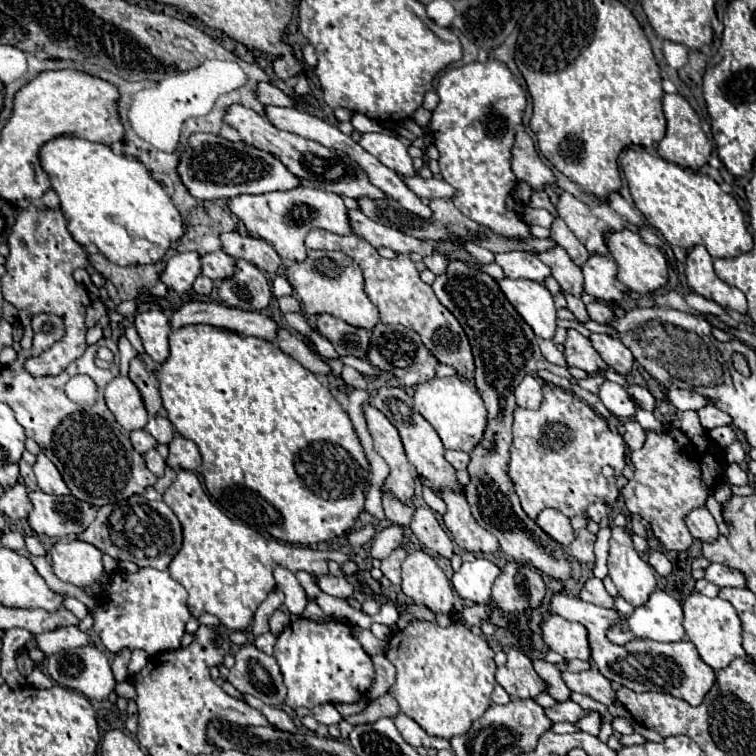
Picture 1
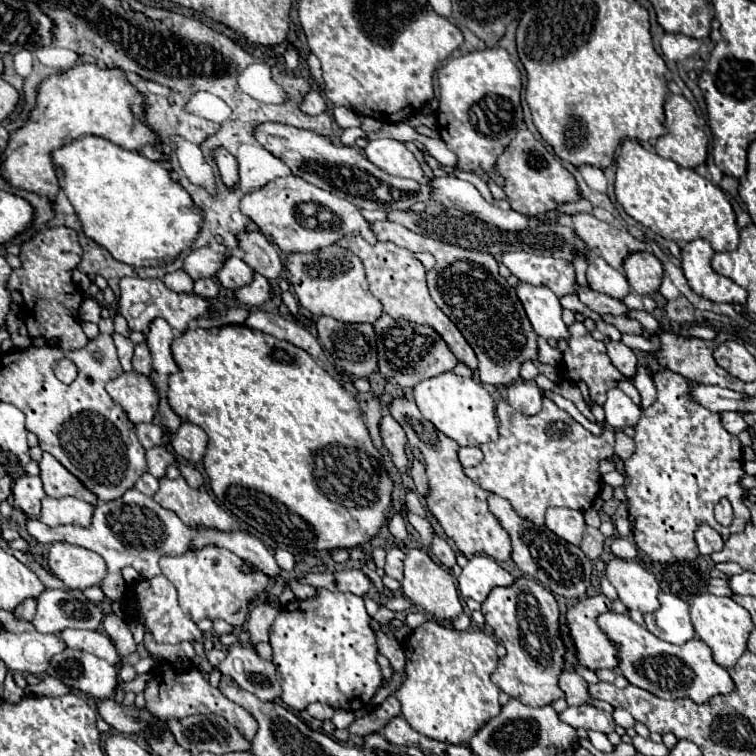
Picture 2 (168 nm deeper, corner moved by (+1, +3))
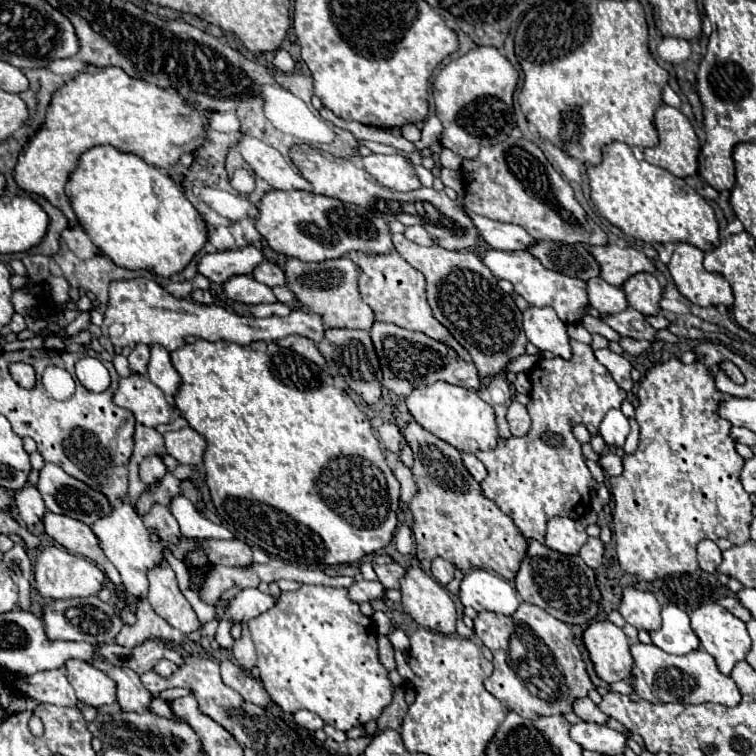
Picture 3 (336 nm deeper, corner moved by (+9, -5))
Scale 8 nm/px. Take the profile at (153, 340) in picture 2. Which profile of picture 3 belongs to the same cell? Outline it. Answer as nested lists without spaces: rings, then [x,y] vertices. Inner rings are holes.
[[[151,345],[149,379],[167,395],[173,397],[181,385],[181,375],[175,371],[169,351],[161,345]]]

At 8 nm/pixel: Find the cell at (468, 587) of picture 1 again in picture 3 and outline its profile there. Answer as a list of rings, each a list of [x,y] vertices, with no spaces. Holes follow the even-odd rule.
[[[475,569],[465,575],[459,599],[475,611],[493,611],[507,617],[519,609],[517,591],[503,577],[485,569]]]

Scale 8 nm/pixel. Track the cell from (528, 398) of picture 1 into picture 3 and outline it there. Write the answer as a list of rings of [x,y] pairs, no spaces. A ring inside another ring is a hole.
[[[513,401],[509,411],[507,411],[507,421],[509,421],[509,429],[511,429],[513,437],[523,437],[525,433],[529,433],[531,417],[529,417],[525,405]]]

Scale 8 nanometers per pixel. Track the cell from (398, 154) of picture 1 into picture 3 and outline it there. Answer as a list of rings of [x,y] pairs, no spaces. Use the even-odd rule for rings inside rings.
[[[369,155],[363,157],[363,167],[373,175],[381,185],[395,191],[413,191],[419,189],[419,177],[413,165],[401,155]]]

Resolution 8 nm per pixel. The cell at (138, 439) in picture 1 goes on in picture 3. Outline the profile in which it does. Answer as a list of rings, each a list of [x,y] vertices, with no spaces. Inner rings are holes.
[[[137,425],[135,427],[135,451],[133,451],[129,469],[135,471],[135,467],[141,463],[141,459],[147,455],[163,455],[163,453],[165,453],[163,435],[151,427]]]

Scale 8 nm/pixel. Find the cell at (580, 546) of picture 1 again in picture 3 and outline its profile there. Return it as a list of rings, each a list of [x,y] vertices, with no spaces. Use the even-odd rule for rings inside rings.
[[[589,537],[589,541],[579,551],[579,557],[591,569],[597,569],[597,567],[603,565],[603,555],[605,555],[605,543],[601,539],[593,539],[593,537]]]

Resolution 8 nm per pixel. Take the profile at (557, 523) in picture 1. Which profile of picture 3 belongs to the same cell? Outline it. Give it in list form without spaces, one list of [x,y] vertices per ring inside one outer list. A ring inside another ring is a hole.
[[[553,517],[547,523],[545,545],[553,551],[559,551],[563,555],[577,555],[585,541],[587,541],[585,527],[575,519]]]

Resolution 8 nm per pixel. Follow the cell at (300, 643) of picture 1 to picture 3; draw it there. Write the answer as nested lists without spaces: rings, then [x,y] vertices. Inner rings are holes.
[[[301,585],[295,591],[281,591],[275,605],[247,621],[251,639],[257,649],[257,667],[261,683],[269,697],[289,713],[307,709],[317,713],[327,725],[347,733],[351,727],[375,721],[393,701],[393,683],[389,671],[381,665],[377,653],[377,633],[371,617],[359,611],[359,605],[349,599],[345,587]]]

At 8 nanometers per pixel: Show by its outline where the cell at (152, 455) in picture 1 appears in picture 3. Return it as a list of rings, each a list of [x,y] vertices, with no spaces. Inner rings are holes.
[[[151,455],[151,457],[145,457],[141,463],[139,463],[139,477],[141,481],[145,483],[153,483],[155,479],[161,479],[165,475],[165,465],[161,461],[159,455]]]

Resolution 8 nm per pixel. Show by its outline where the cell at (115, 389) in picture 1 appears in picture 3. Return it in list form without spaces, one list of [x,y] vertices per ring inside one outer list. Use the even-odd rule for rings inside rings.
[[[131,373],[129,377],[121,379],[113,401],[115,405],[129,409],[141,425],[157,427],[171,421],[171,403],[165,399],[165,393],[155,387],[145,375]]]

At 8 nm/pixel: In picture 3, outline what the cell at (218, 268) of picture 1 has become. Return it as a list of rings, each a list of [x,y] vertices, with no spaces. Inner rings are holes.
[[[235,275],[231,277],[225,285],[223,285],[223,291],[229,299],[233,301],[241,301],[241,303],[247,303],[247,305],[259,305],[259,303],[275,303],[275,295],[273,291],[263,285],[263,283],[257,283],[251,275]]]

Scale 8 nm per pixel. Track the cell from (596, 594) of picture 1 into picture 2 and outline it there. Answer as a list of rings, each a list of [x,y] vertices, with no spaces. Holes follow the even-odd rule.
[[[597,593],[577,601],[565,613],[565,623],[569,627],[569,637],[575,645],[577,659],[591,671],[613,669],[619,663],[615,645],[595,623],[595,617],[605,611],[611,611],[611,601],[603,593]]]

